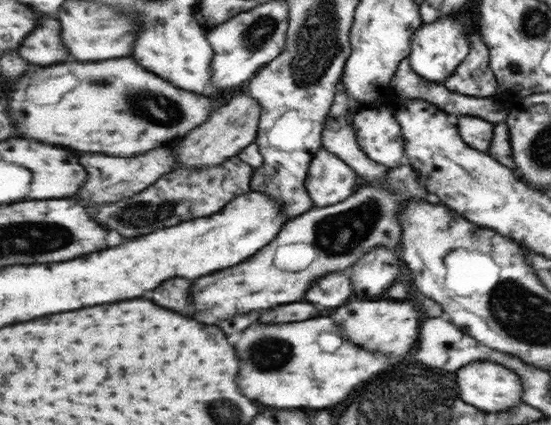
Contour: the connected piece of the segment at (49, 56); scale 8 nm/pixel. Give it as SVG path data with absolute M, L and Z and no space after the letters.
M51 18L41 20L41 28L37 28L37 32L29 36L29 40L25 40L19 52L31 64L41 64L41 66L51 66L71 58L61 38L61 22Z

